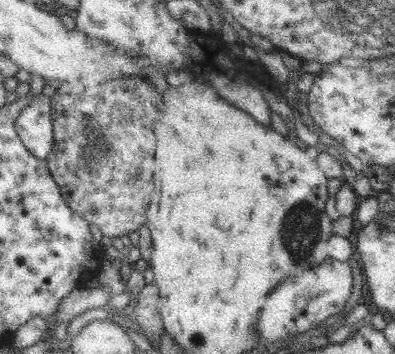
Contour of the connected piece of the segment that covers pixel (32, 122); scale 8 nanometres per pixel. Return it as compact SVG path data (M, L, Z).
M40 93L32 97L16 119L16 130L24 146L43 161L54 148L51 108L51 98Z

